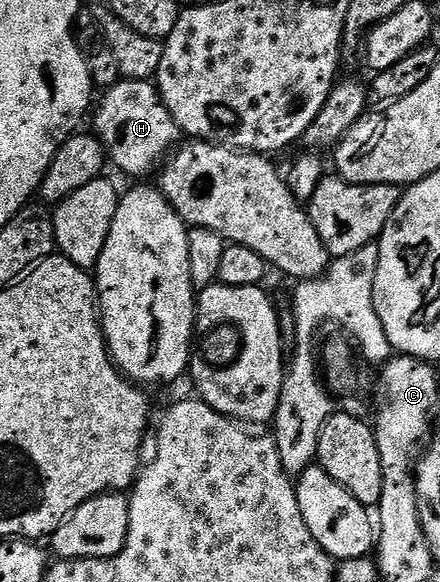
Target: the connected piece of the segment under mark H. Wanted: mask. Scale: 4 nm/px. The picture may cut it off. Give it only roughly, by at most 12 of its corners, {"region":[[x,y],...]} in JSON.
{"region":[[119,79],[92,112],[109,163],[146,178],[180,133],[148,80]]}

